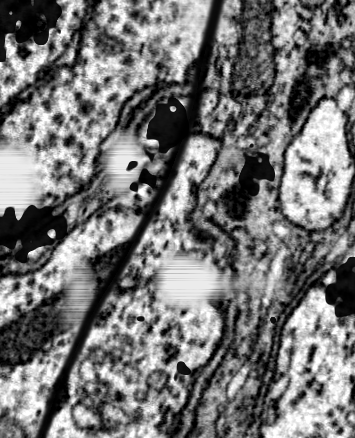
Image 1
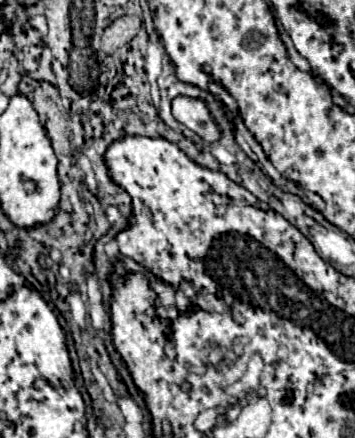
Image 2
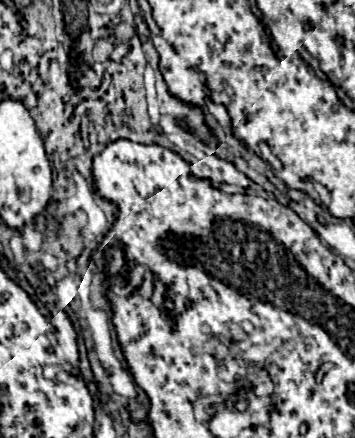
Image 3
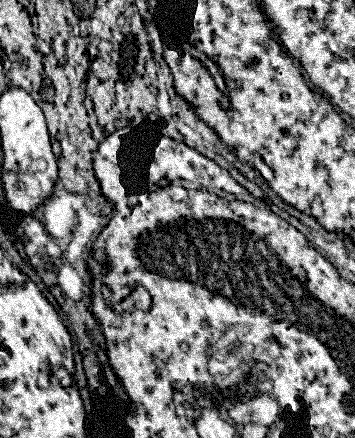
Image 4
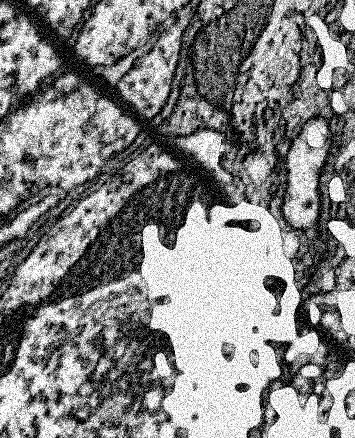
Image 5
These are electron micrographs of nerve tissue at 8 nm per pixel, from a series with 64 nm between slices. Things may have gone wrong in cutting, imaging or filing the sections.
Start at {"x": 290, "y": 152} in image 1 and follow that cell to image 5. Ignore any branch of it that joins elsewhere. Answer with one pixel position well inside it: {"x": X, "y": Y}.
{"x": 300, "y": 208}

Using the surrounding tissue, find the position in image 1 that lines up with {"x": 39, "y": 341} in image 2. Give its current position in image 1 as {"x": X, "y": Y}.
{"x": 308, "y": 338}

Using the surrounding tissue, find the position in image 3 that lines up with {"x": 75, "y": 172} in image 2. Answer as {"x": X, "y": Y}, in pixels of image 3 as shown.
{"x": 68, "y": 180}

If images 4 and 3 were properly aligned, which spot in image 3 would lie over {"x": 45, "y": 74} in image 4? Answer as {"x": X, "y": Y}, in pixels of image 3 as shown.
{"x": 38, "y": 82}

